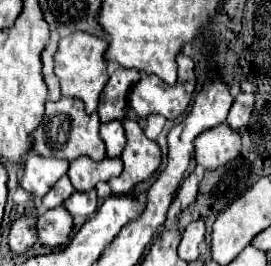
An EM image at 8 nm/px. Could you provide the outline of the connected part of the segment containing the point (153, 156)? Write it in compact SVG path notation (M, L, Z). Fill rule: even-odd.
M124 119L122 125L128 139L120 155L124 161L124 171L108 183L116 195L130 195L138 183L146 181L160 167L162 153L156 141L150 141L136 121Z

